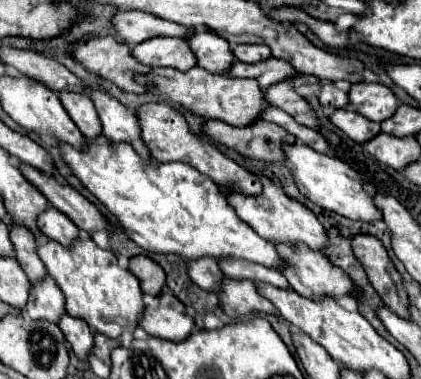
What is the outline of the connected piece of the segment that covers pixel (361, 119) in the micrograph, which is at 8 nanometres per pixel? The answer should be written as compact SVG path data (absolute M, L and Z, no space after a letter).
M335 110L335 114L331 116L331 122L341 128L353 142L365 144L371 138L375 138L381 132L381 126L377 122L367 120L365 116L351 112L351 110Z

